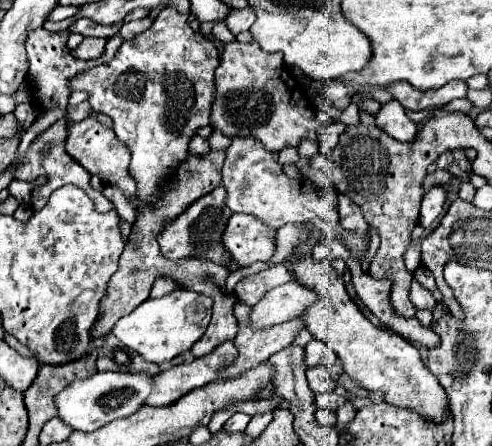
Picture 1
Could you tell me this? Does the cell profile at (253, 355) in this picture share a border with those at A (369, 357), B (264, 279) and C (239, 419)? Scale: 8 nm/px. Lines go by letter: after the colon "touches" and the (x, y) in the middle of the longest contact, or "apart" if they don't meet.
A: touches (305, 321)
B: touches (245, 303)
C: apart

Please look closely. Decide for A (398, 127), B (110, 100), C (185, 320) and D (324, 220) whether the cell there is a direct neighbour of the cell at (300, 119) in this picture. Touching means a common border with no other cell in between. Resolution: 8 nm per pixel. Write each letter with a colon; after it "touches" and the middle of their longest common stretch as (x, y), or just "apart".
A: apart
B: touches (215, 88)
C: apart
D: touches (257, 138)

